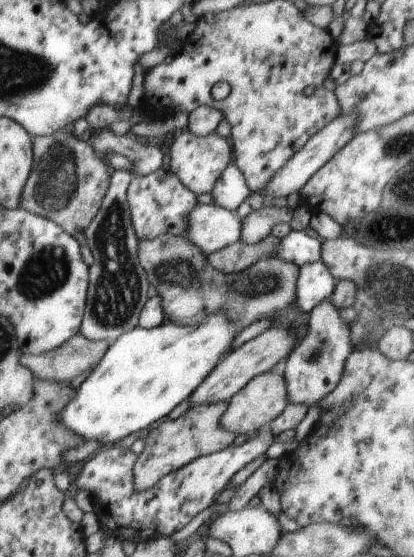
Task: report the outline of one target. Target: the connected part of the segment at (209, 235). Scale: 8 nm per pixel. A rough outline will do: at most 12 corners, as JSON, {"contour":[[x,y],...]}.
{"contour":[[197,204],[184,235],[209,256],[240,240],[237,214]]}

